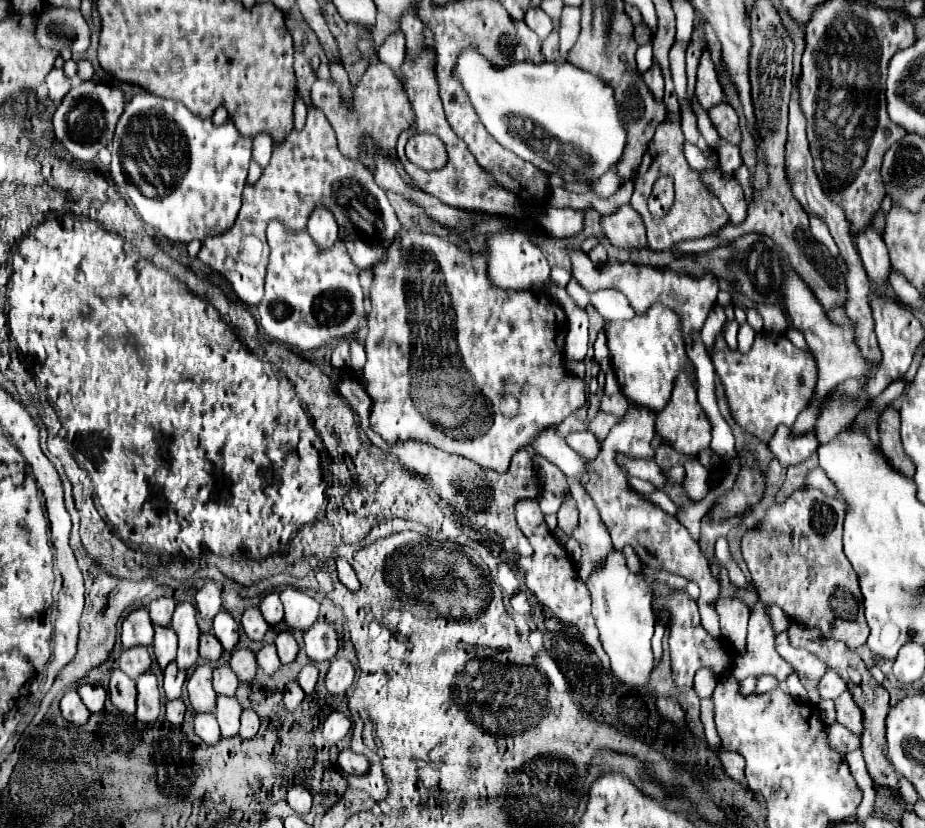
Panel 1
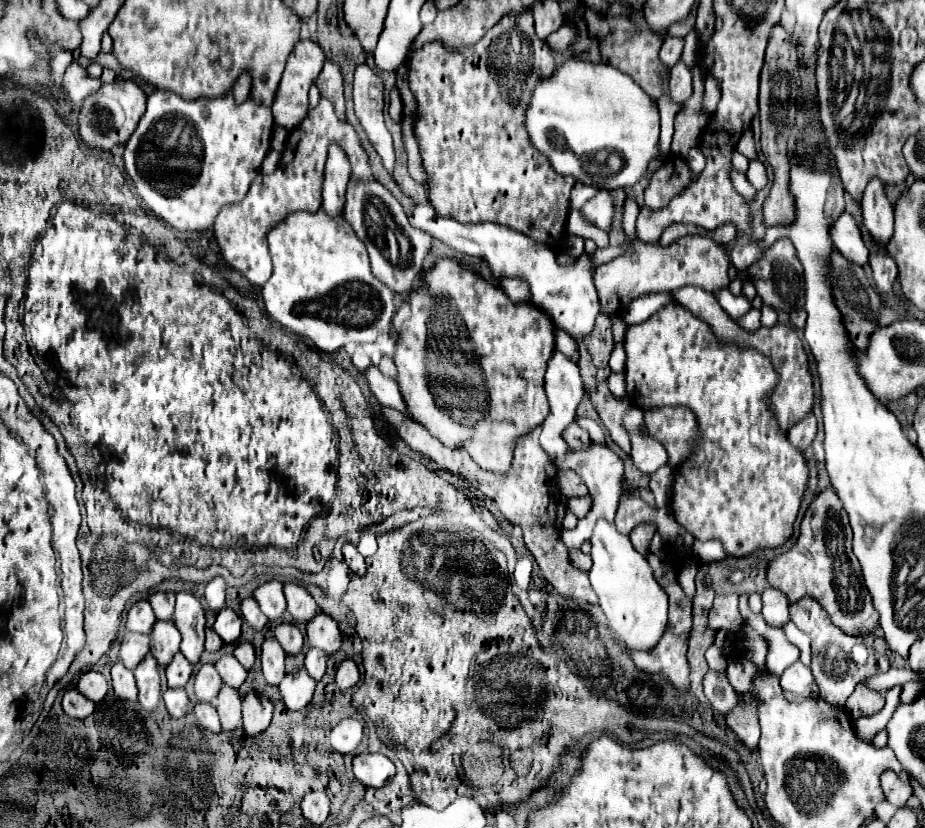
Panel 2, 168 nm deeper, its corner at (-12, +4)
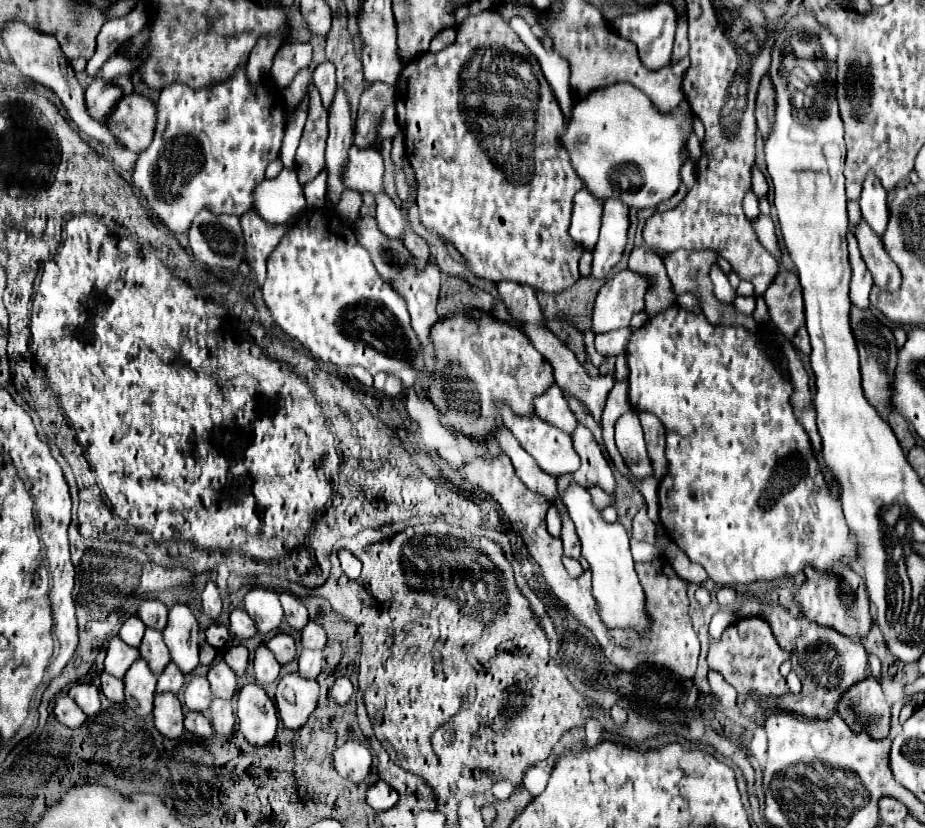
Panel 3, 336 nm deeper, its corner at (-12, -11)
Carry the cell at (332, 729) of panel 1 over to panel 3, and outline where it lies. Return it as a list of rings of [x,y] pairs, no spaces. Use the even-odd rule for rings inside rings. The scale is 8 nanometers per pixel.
[[[348,741],[334,753],[334,769],[340,773],[340,777],[350,779],[352,783],[358,785],[370,775],[372,753],[366,745]]]

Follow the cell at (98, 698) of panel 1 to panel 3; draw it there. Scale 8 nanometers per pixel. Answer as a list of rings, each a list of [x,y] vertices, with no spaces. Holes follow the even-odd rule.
[[[76,683],[70,687],[68,693],[76,705],[86,713],[86,715],[94,715],[100,711],[100,695],[98,689],[92,683]]]

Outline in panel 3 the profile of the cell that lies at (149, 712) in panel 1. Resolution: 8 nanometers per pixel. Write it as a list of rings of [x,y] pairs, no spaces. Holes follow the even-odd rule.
[[[138,659],[124,675],[126,705],[140,717],[148,717],[154,707],[154,691],[156,691],[156,675],[150,671],[144,659]]]

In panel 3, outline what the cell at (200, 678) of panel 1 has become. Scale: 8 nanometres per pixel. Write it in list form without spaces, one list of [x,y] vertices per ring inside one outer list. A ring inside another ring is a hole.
[[[192,677],[190,683],[184,687],[182,701],[186,711],[208,711],[212,703],[212,691],[206,677]]]

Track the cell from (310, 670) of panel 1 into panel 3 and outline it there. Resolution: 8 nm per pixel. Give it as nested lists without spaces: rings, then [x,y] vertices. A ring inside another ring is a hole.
[[[302,649],[298,655],[298,673],[306,679],[316,679],[322,671],[322,655],[320,651]]]

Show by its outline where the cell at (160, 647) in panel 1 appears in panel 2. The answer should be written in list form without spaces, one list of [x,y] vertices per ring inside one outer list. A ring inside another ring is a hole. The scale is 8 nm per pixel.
[[[158,620],[154,624],[150,638],[152,638],[152,644],[150,644],[152,656],[164,666],[170,664],[172,656],[180,650],[180,632],[176,624],[172,620],[166,620],[166,622]]]

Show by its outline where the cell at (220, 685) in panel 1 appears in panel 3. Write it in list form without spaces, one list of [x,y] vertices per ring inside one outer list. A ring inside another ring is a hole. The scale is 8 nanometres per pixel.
[[[224,661],[214,663],[210,667],[206,679],[210,683],[210,689],[212,689],[214,697],[220,697],[220,699],[232,699],[234,697],[236,675],[234,675],[234,671]]]

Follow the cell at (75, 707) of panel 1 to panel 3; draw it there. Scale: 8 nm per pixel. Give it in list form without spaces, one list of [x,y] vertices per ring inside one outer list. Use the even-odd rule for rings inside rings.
[[[60,695],[56,699],[54,715],[66,727],[80,727],[86,721],[84,711],[80,711],[80,707],[76,707],[76,703],[72,703],[72,699],[68,695]]]

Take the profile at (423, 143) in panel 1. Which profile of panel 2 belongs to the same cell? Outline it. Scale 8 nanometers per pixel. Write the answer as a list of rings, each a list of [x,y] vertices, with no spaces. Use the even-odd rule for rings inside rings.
[[[508,14],[508,16],[504,16],[474,46],[466,46],[466,48],[460,48],[460,50],[448,50],[442,44],[424,44],[420,50],[416,50],[412,54],[412,58],[408,58],[408,82],[410,82],[410,90],[414,92],[414,96],[418,100],[418,110],[420,110],[420,124],[416,124],[416,138],[418,138],[420,154],[422,154],[422,160],[424,160],[424,168],[426,168],[426,172],[430,176],[430,180],[428,180],[430,204],[434,206],[434,210],[436,210],[438,216],[448,216],[448,218],[454,218],[456,222],[468,222],[468,224],[496,222],[496,224],[510,226],[510,228],[514,228],[518,232],[524,232],[530,238],[534,238],[538,242],[544,242],[544,244],[548,244],[552,248],[560,246],[560,238],[564,234],[566,216],[570,212],[570,190],[572,190],[572,186],[574,186],[576,180],[572,176],[562,176],[554,168],[550,168],[548,160],[532,146],[532,142],[530,142],[530,138],[528,138],[528,134],[524,130],[524,110],[526,110],[530,92],[532,92],[536,80],[550,76],[554,72],[554,68],[556,68],[556,64],[554,64],[552,52],[550,52],[548,44],[536,36],[536,32],[534,32],[534,20],[532,20],[530,14]],[[480,48],[490,48],[490,56],[492,56],[490,64],[488,64],[488,52],[484,52],[484,56],[480,56]],[[418,64],[420,64],[420,68],[418,68]],[[496,68],[504,70],[508,74],[500,76],[500,72],[496,72]]]

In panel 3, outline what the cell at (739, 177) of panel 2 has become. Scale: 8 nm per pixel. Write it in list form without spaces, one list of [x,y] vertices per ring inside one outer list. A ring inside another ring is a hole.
[[[758,217],[754,223],[754,229],[756,229],[756,235],[760,239],[760,243],[780,261],[780,247],[778,247],[778,237],[774,233],[774,223],[770,217]]]

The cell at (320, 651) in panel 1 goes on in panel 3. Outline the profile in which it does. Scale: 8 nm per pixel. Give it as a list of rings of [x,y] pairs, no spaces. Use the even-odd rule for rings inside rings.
[[[308,621],[308,625],[302,631],[302,647],[324,649],[324,645],[326,645],[326,633],[324,633],[324,629],[318,623]]]

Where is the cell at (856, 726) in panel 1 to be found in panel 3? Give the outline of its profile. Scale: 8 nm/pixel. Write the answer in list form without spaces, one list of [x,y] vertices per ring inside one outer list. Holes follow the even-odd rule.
[[[866,677],[848,687],[836,705],[836,713],[854,731],[866,731],[874,739],[884,739],[890,733],[890,705],[876,677]],[[850,707],[860,711],[860,715]]]

